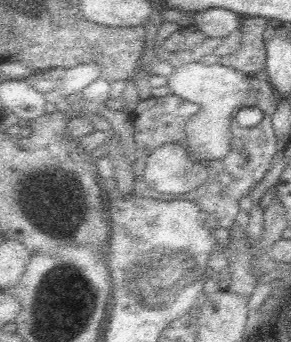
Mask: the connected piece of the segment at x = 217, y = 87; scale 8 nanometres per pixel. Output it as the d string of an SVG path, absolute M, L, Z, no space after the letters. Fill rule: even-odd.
M210 60L202 63L187 63L177 67L167 77L167 87L170 94L177 95L185 101L197 103L199 110L186 123L183 133L186 135L187 148L197 160L221 159L229 153L232 146L233 132L231 127L234 111L242 107L245 99L249 97L249 82L247 77L238 73L233 67L225 65L211 65Z

